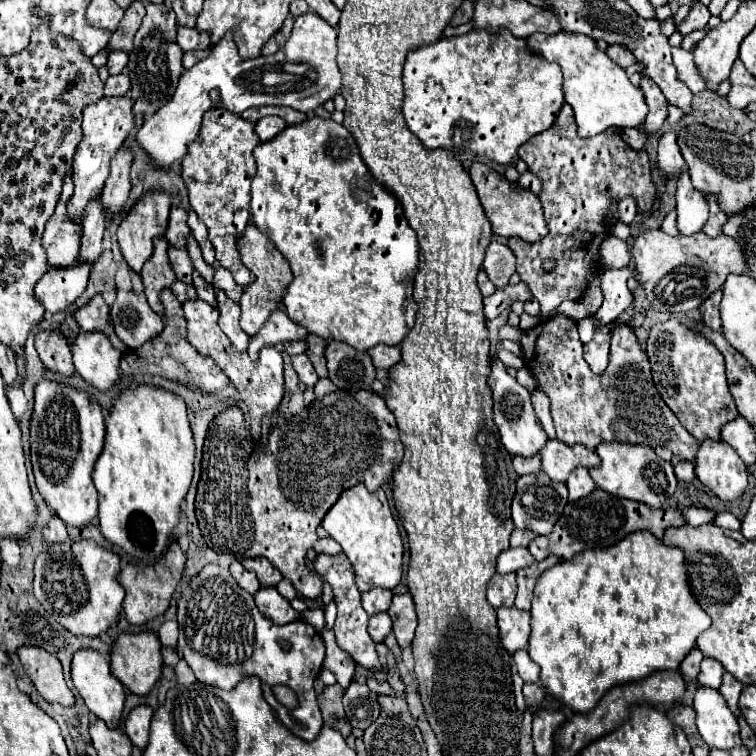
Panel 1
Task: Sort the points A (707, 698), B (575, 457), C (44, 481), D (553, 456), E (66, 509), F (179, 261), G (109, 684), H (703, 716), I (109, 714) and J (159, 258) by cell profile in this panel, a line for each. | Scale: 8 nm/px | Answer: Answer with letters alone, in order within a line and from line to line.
A H
B D
C E
F
G I
J

